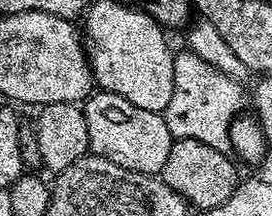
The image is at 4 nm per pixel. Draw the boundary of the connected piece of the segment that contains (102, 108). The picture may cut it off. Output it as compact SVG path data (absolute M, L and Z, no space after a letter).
M106 92L92 93L82 107L89 128L90 153L133 172L158 175L163 171L173 139L162 113L137 108L137 104L129 104L129 100Z

